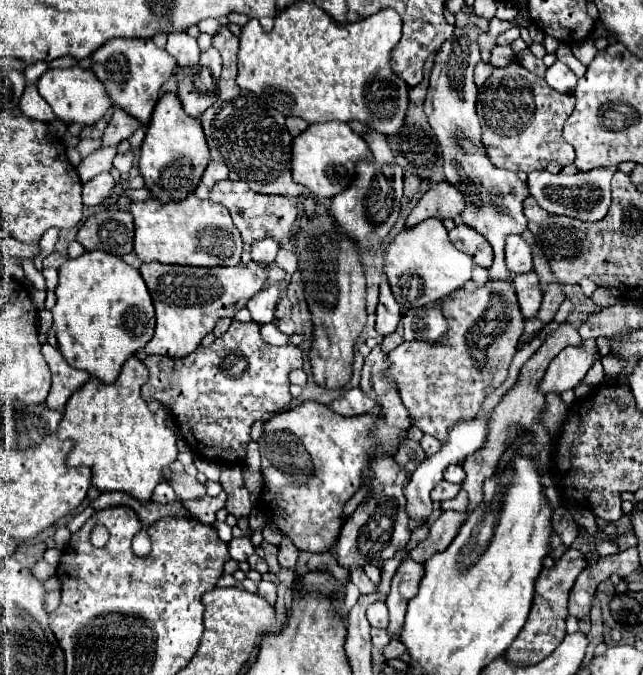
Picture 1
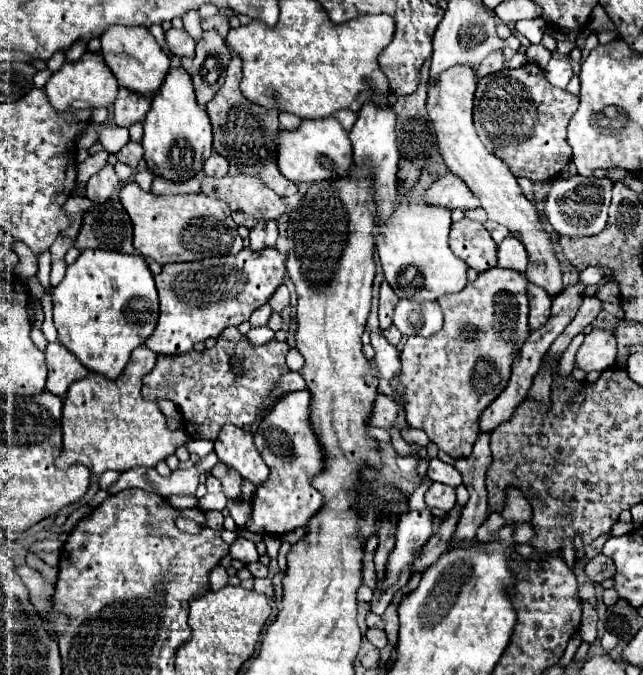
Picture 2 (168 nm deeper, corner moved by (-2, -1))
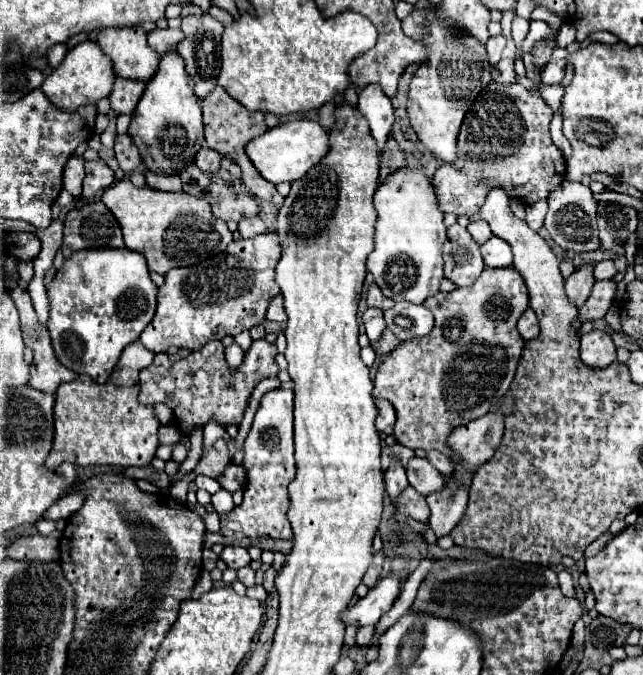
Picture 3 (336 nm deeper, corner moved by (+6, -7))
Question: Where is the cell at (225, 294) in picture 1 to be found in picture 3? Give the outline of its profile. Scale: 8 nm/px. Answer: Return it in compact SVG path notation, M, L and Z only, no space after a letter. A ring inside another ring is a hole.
M259 234L255 238L237 238L229 244L227 252L217 254L211 260L205 260L197 266L189 268L173 268L165 274L165 284L159 286L157 294L157 312L151 324L143 330L139 340L153 354L167 352L171 346L201 350L209 340L221 340L225 336L237 336L239 332L253 328L265 320L267 306L273 296L279 294L279 286L275 282L275 266L281 258L281 246L277 234Z

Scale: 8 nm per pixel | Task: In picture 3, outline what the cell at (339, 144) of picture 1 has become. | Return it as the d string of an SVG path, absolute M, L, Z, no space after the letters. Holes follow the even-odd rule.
M291 120L291 122L279 124L275 128L269 128L263 136L253 138L245 146L247 156L251 158L251 162L259 170L259 174L273 184L295 182L299 178L303 178L303 174L307 174L307 170L311 170L313 166L319 164L319 160L327 154L329 148L331 146L329 146L327 130L315 120Z

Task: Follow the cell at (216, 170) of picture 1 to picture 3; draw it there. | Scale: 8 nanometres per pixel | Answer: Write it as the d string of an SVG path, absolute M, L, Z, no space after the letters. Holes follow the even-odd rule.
M201 148L195 156L195 164L199 166L199 170L203 170L205 174L215 174L215 170L221 168L221 156L211 150L211 148Z

